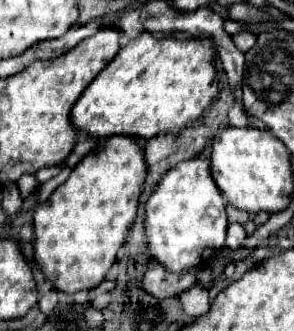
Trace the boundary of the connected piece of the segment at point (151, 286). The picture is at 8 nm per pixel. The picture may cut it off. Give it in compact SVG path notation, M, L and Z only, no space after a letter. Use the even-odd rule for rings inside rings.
M151 263L149 271L143 277L143 289L157 297L179 295L181 291L191 289L195 283L197 283L195 267L193 267L193 271L183 271L179 277L179 273L165 271L165 267L159 267L159 263Z

